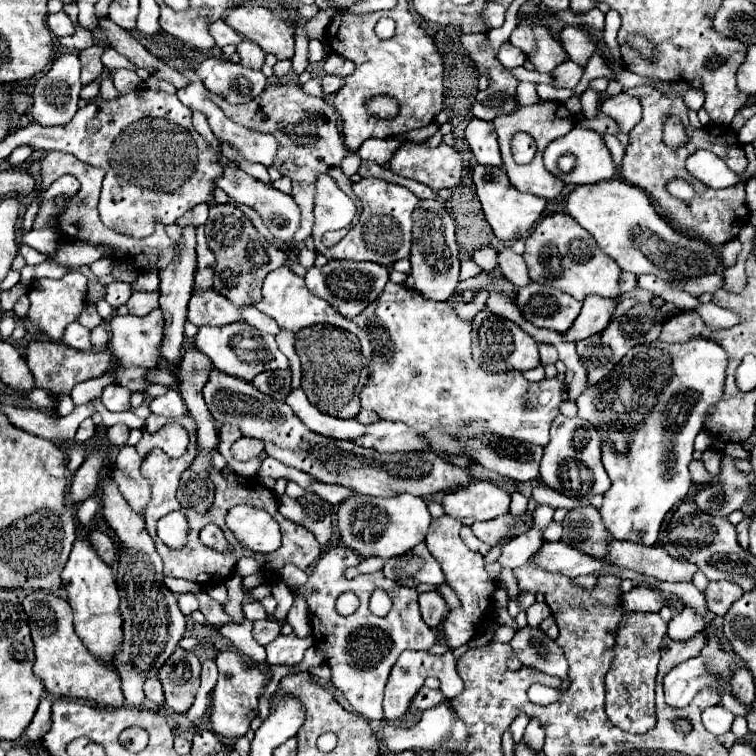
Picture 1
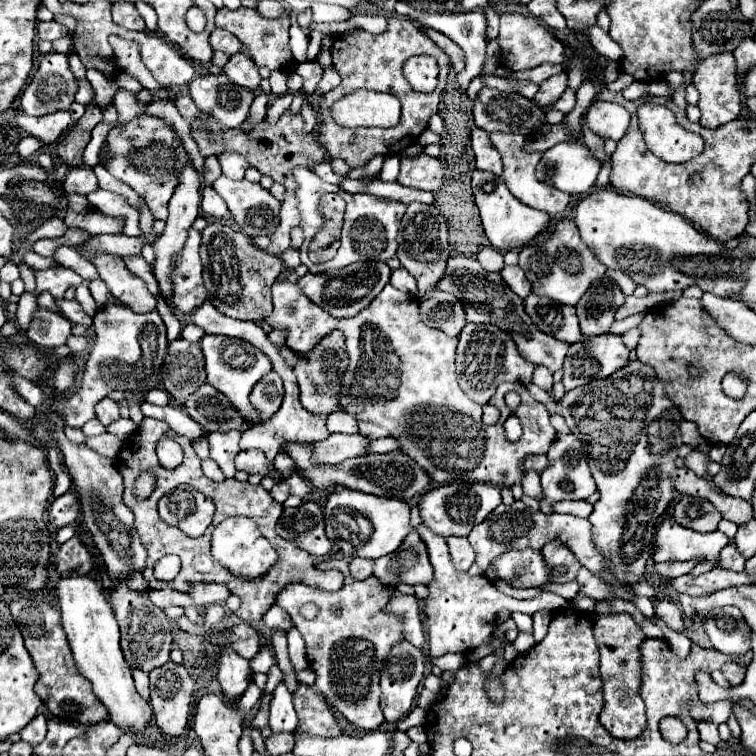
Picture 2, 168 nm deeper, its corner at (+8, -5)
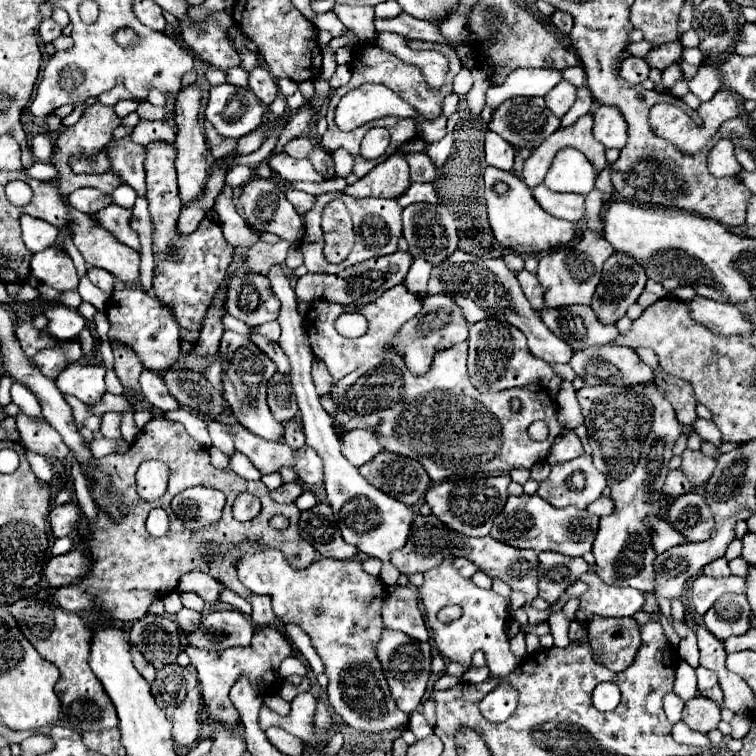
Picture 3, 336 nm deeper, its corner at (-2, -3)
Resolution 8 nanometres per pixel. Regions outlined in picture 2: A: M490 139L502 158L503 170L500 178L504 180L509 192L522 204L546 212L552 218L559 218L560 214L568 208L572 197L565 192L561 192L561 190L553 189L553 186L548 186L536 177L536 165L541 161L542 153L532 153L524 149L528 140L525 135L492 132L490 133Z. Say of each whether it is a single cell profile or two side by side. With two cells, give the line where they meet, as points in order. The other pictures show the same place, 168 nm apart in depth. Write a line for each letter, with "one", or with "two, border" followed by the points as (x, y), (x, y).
A: one

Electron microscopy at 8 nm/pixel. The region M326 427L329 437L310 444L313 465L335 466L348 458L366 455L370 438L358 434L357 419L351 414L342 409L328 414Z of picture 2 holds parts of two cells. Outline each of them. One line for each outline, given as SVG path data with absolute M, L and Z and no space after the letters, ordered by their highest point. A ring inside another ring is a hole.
M342 409L327 415L326 427L330 434L342 433L353 435L359 432L357 419L354 419L351 414L347 414Z
M358 433L353 435L330 434L329 437L310 444L312 464L335 466L348 458L366 455L369 442L370 438Z

